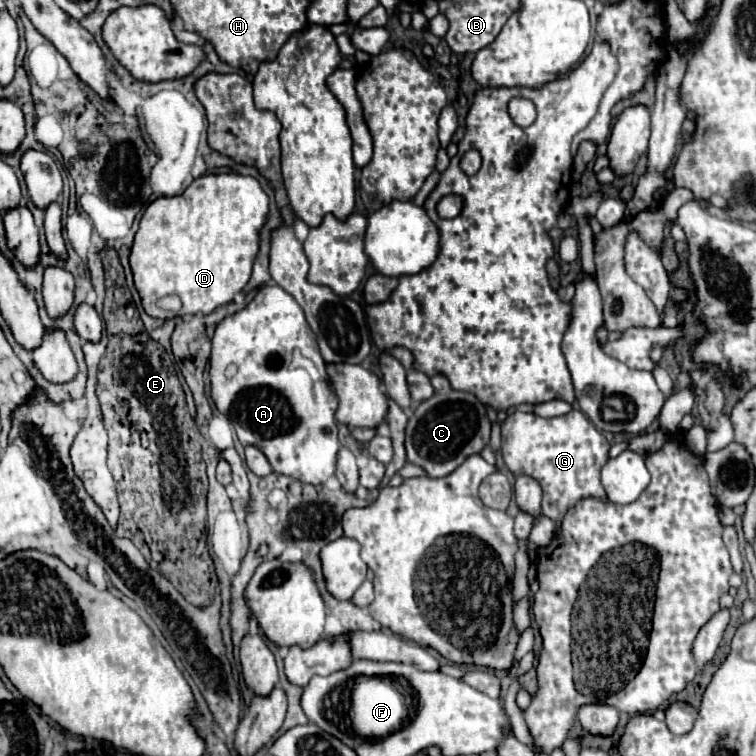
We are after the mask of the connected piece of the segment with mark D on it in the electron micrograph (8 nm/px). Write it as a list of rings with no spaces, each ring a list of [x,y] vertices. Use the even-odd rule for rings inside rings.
[[[205,174],[193,180],[183,194],[173,198],[157,198],[153,200],[141,222],[139,230],[133,238],[129,264],[133,272],[133,284],[141,296],[141,304],[145,312],[153,318],[175,318],[185,314],[211,314],[215,308],[229,304],[237,292],[249,282],[253,260],[259,250],[259,230],[267,220],[269,198],[253,176],[241,174]],[[163,296],[179,296],[181,310],[167,312],[155,306],[155,302]]]

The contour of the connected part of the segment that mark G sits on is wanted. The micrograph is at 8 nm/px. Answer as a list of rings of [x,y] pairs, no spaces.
[[[579,410],[565,416],[541,418],[531,412],[513,412],[501,424],[501,454],[513,476],[531,476],[543,488],[543,516],[561,526],[561,518],[583,498],[607,502],[607,494],[599,482],[599,472],[609,460],[611,444]]]

